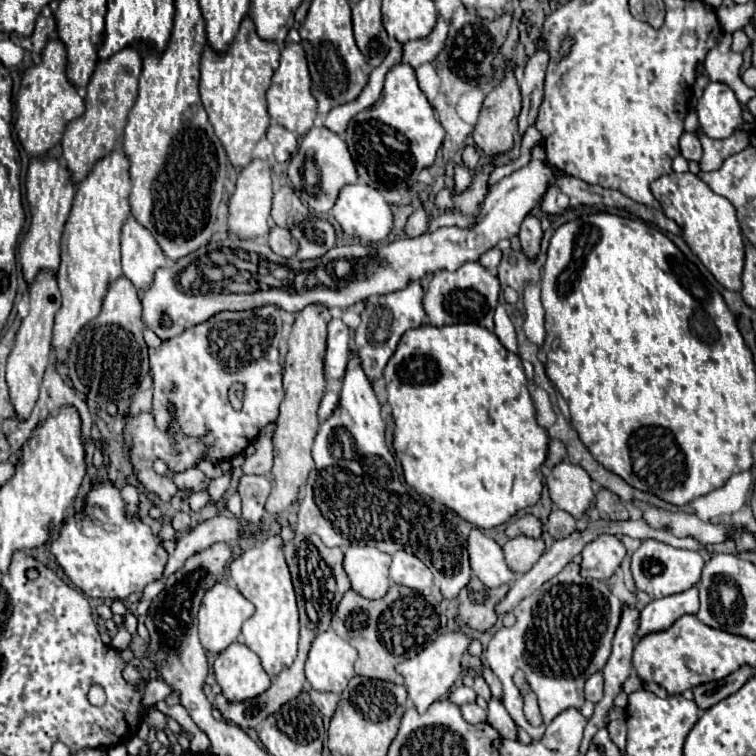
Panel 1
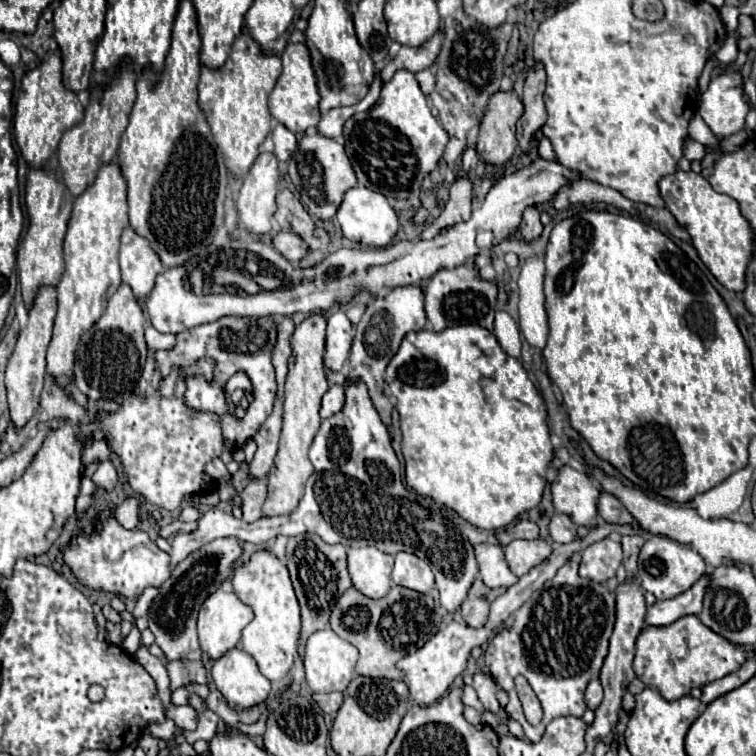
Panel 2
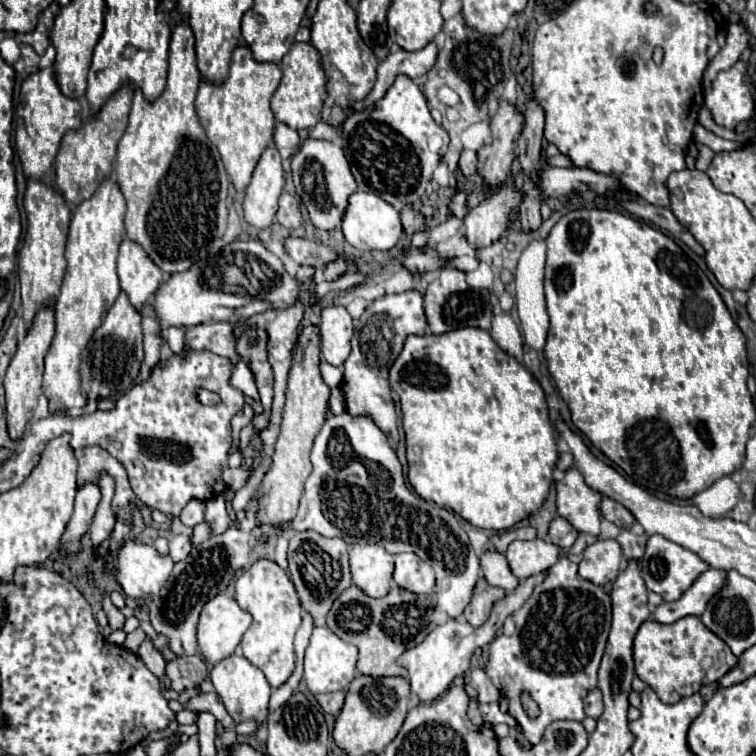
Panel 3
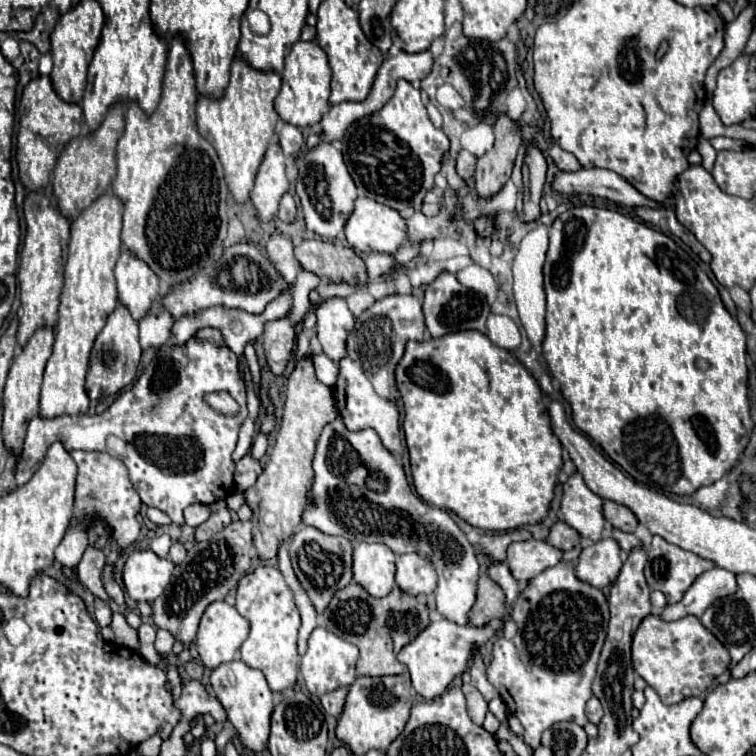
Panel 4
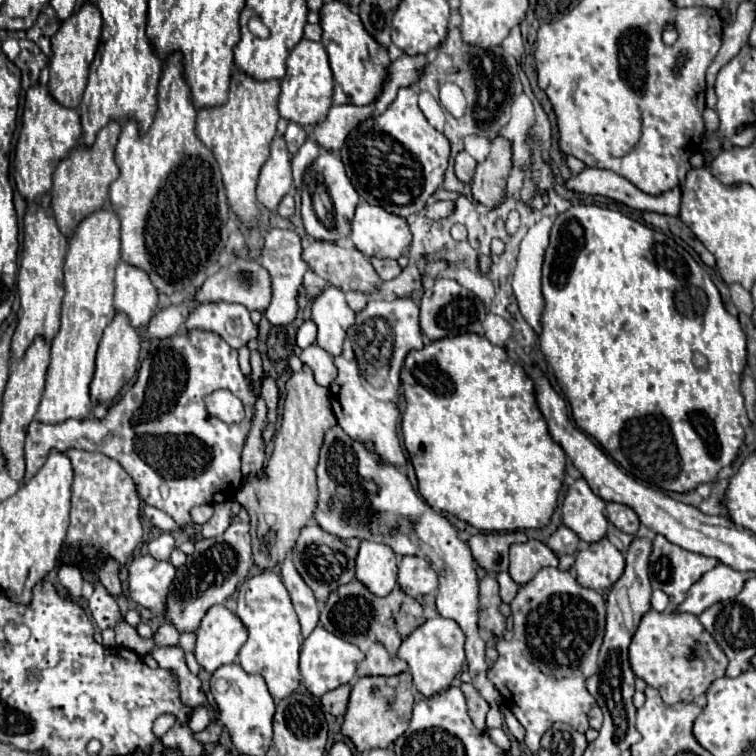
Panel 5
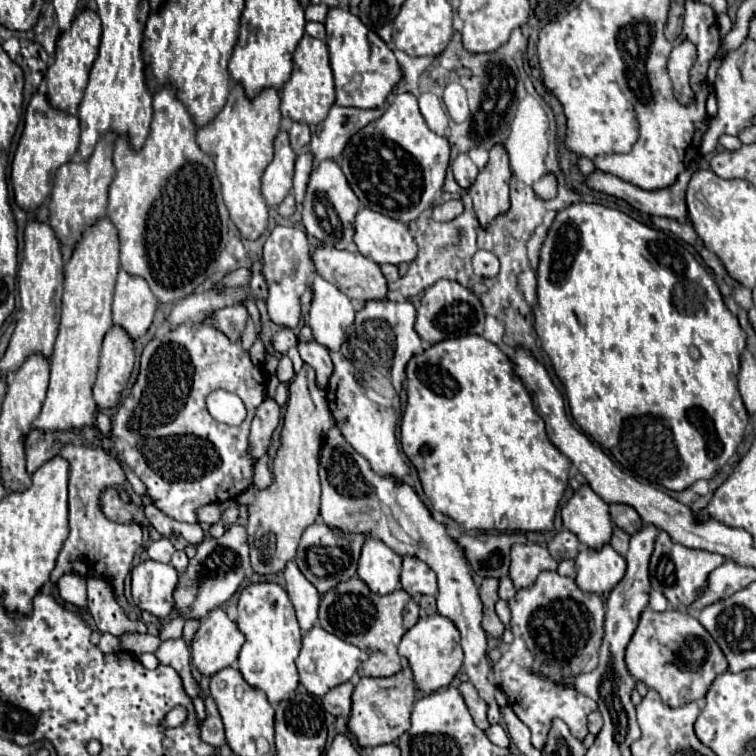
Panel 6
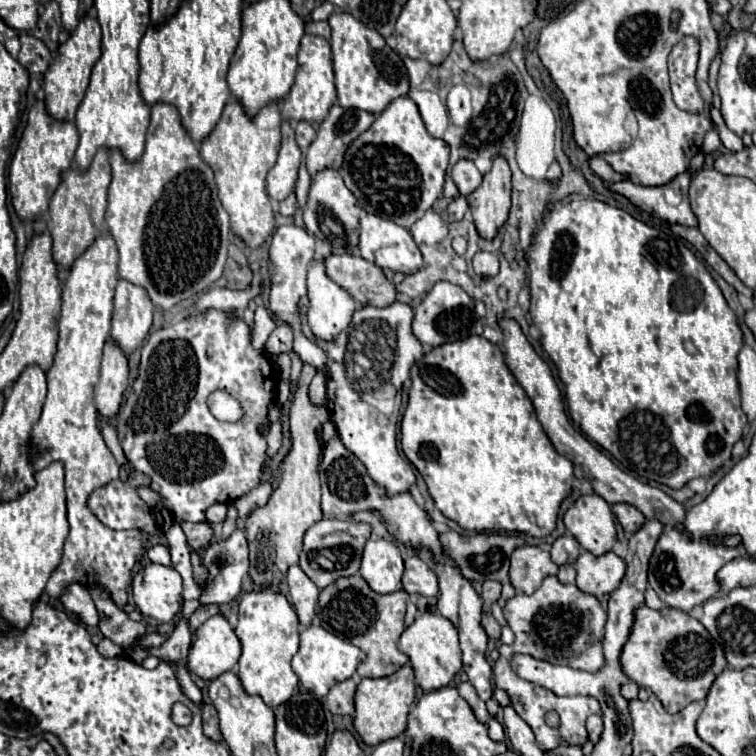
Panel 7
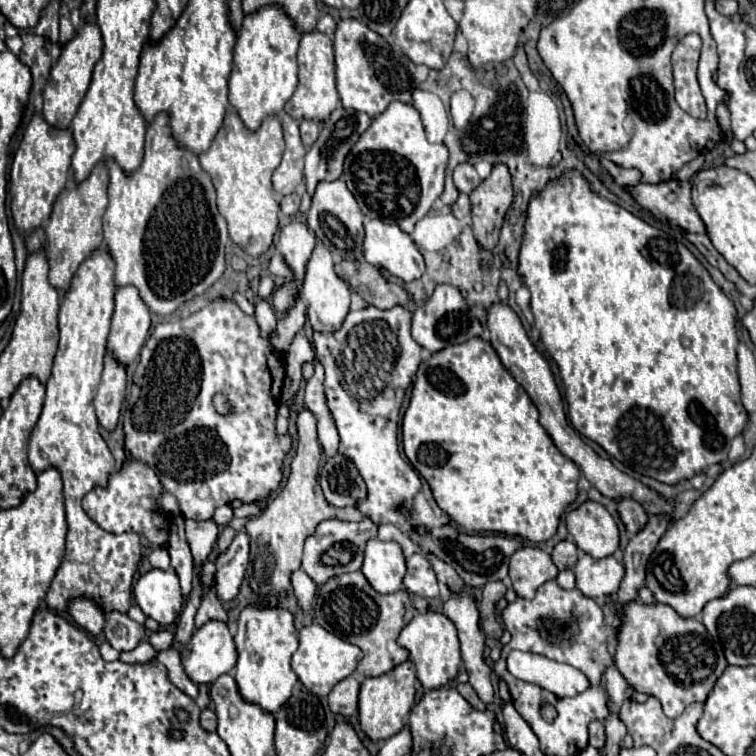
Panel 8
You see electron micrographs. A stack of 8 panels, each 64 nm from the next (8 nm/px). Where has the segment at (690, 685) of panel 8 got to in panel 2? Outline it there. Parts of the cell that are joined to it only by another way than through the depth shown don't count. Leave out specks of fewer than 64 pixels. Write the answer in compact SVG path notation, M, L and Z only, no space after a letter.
M682 616L670 626L646 626L640 632L636 640L634 672L646 686L656 688L668 700L676 700L686 696L690 688L702 688L708 682L736 672L748 658L754 658L750 648L712 632L698 616Z

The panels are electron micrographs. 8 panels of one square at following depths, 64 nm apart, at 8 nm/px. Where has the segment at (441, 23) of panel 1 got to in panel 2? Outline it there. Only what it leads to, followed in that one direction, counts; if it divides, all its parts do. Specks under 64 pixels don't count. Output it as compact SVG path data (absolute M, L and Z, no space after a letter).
M438 30L428 42L412 48L412 46L402 46L400 52L396 56L392 56L384 66L382 66L382 82L386 82L388 78L392 78L392 74L400 68L406 68L410 72L418 72L424 70L428 66L432 66L432 62L436 60L440 46L444 42L444 30Z

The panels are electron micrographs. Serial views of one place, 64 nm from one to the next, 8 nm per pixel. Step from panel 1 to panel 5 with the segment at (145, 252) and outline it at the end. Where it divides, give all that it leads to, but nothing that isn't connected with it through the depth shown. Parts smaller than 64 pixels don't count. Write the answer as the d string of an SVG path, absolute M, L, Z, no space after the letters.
M124 260L116 268L116 312L128 314L134 328L148 324L158 304L158 290L146 270L132 266Z

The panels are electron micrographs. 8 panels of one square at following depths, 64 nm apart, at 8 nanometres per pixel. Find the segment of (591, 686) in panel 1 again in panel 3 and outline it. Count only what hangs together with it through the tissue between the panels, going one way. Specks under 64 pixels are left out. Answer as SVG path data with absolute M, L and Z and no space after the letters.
M592 688L584 700L586 704L586 714L592 718L598 718L602 714L602 694L598 688Z

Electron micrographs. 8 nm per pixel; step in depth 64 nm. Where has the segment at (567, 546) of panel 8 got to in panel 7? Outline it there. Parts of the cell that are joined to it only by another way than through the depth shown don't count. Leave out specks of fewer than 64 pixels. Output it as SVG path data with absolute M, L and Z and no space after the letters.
M566 532L560 538L556 538L556 542L550 548L550 554L552 554L554 564L558 564L558 566L574 564L578 554L580 554L580 544L570 532Z

